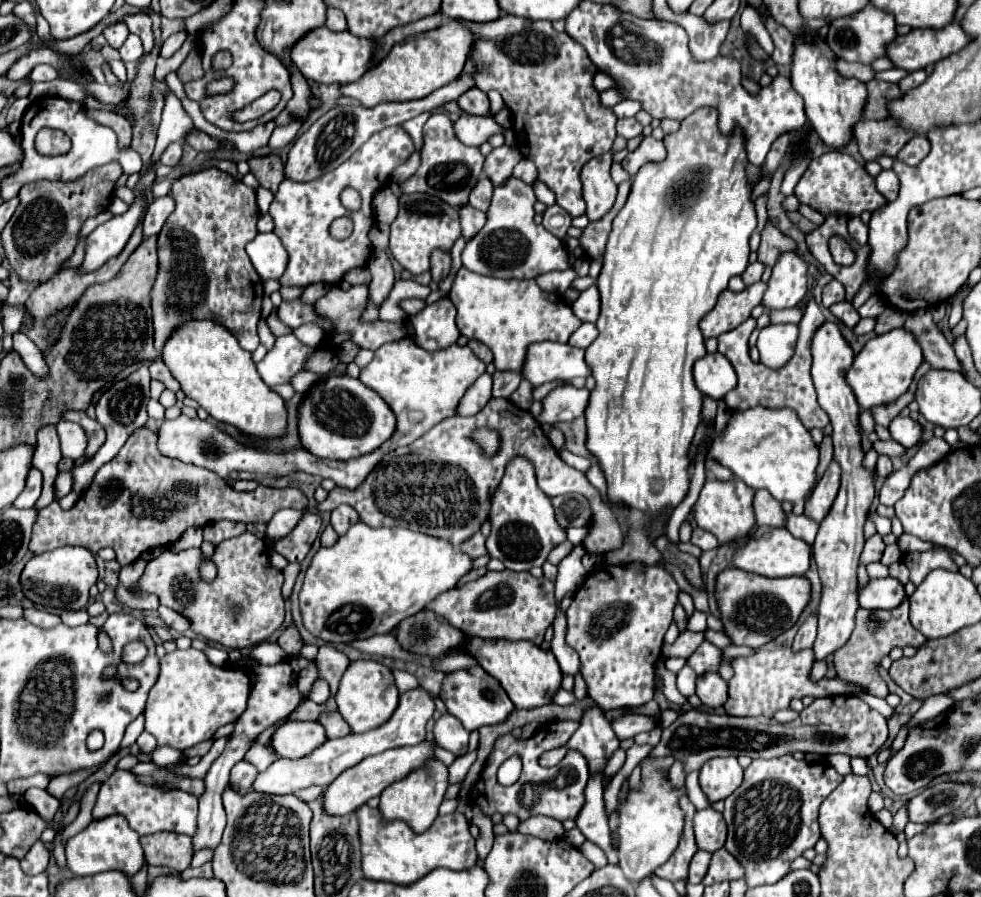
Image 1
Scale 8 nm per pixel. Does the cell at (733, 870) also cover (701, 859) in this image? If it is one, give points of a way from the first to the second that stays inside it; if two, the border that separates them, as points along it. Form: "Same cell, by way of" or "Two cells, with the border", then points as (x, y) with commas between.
Two cells, with the border (702, 883), (702, 880), (704, 880), (705, 875), (707, 874), (712, 859), (712, 854)

